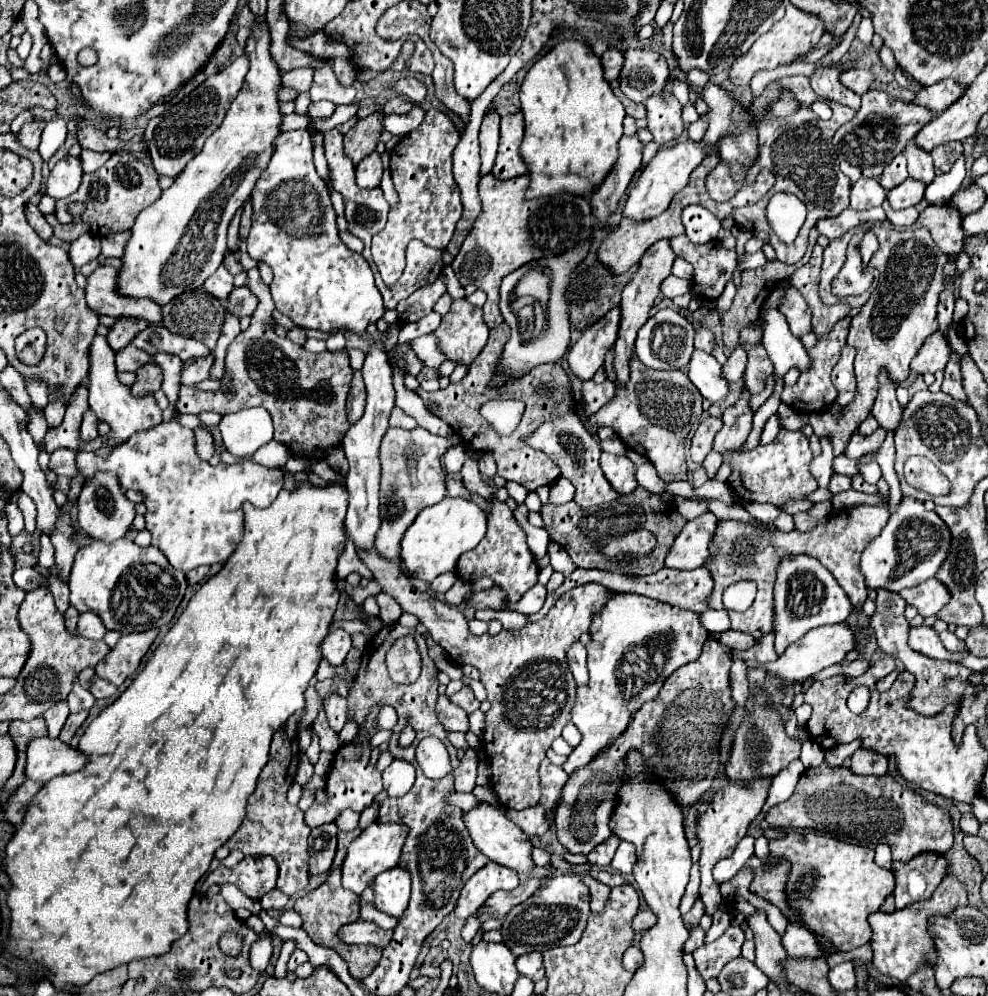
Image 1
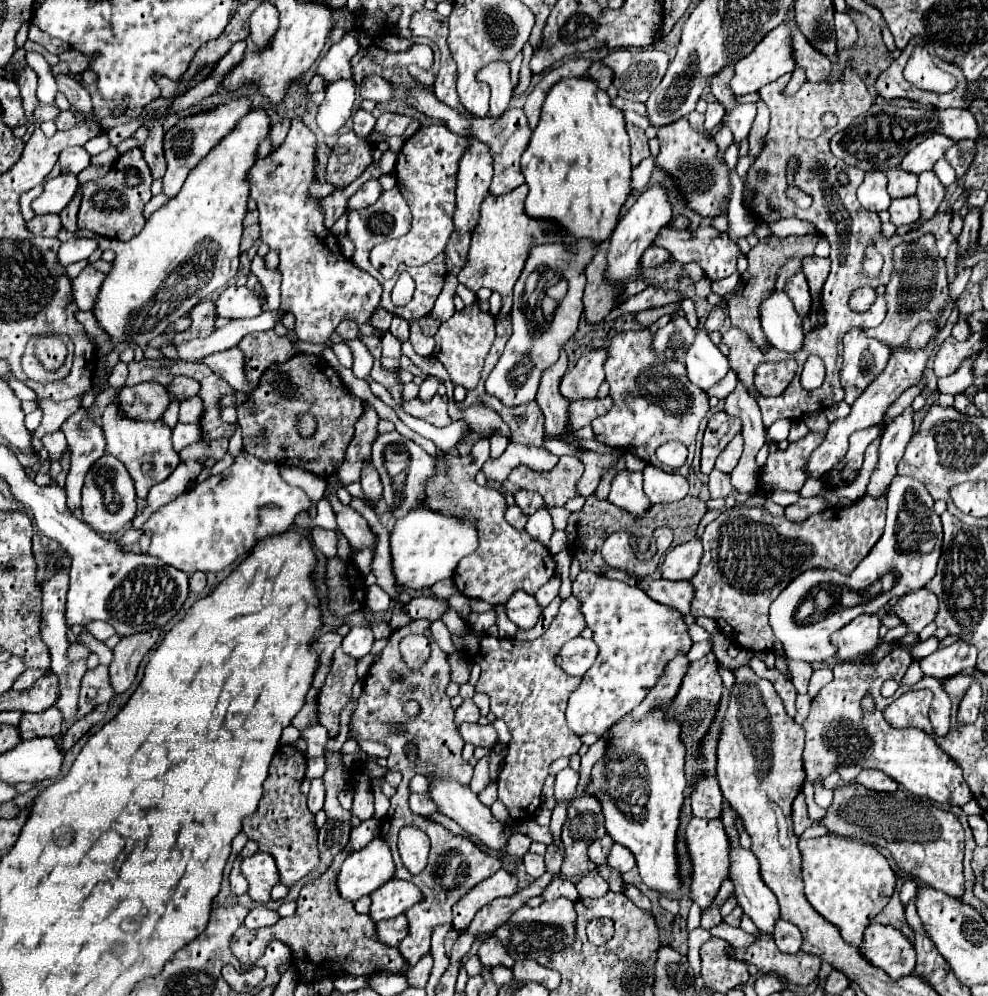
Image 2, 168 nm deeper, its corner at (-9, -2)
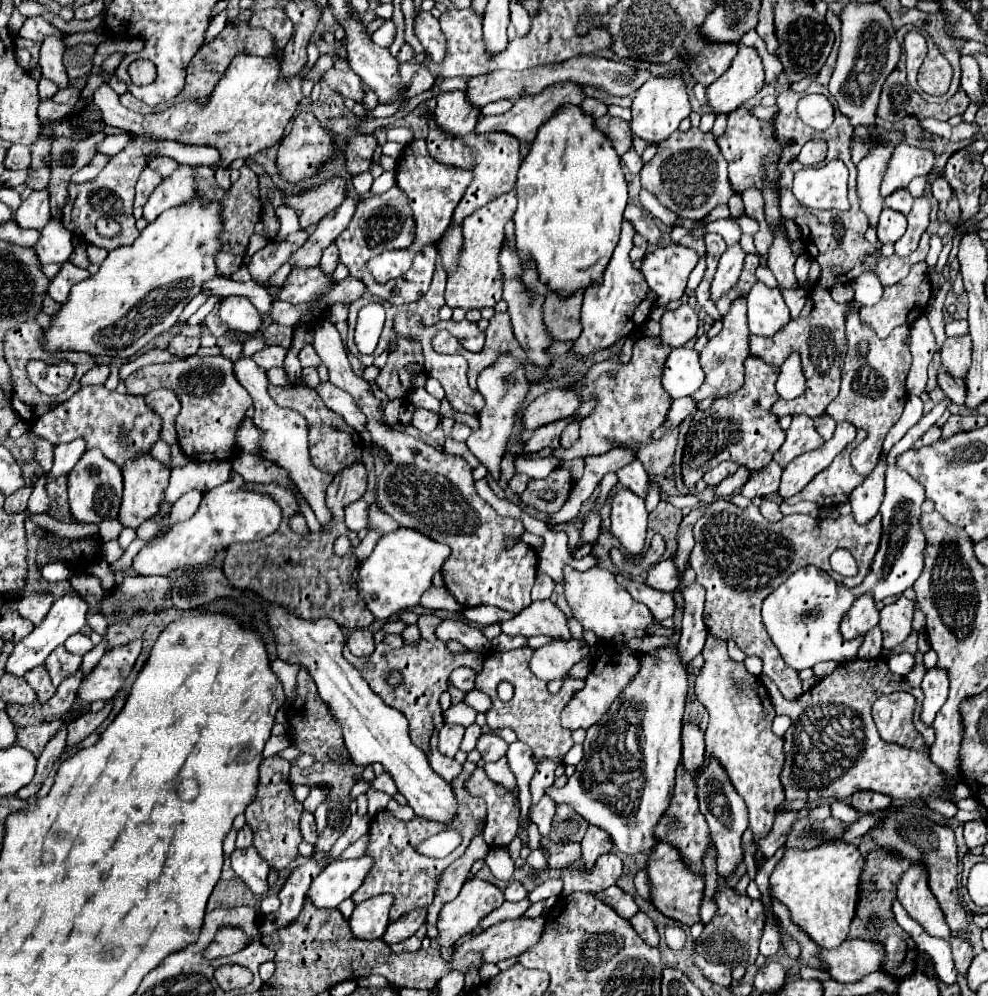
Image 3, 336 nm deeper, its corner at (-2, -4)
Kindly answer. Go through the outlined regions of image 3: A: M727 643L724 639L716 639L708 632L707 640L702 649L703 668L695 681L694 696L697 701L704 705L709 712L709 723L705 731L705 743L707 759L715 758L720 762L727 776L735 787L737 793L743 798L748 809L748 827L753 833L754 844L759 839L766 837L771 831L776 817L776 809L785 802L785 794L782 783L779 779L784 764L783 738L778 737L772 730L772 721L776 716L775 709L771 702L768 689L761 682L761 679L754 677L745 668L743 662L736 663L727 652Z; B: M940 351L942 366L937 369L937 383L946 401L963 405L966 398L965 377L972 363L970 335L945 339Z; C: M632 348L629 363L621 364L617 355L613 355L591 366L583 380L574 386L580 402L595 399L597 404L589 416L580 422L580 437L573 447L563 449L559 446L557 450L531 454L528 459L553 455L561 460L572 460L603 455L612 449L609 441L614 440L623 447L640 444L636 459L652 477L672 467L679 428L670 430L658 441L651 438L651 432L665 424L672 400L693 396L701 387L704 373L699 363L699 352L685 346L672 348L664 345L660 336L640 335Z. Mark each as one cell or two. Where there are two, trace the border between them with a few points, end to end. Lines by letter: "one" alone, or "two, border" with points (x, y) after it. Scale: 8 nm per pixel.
A: one
B: two, border (942, 366), (951, 375), (963, 379)
C: two, border (672, 348), (666, 356), (660, 374), (660, 385), (672, 399)

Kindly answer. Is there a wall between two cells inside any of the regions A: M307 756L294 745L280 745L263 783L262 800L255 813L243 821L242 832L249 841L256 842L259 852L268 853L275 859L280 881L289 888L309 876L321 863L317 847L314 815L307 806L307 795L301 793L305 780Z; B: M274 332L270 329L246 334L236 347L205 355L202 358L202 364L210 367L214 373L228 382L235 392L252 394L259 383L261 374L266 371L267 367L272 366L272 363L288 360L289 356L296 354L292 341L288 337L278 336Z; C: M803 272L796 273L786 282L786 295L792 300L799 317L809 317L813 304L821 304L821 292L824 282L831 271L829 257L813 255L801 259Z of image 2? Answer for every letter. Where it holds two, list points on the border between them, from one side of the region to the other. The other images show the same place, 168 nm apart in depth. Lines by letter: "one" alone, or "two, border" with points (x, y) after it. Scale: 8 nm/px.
A: one
B: two, border (237, 346), (243, 355), (245, 378), (254, 387)
C: two, border (803, 272), (808, 288), (812, 304)

